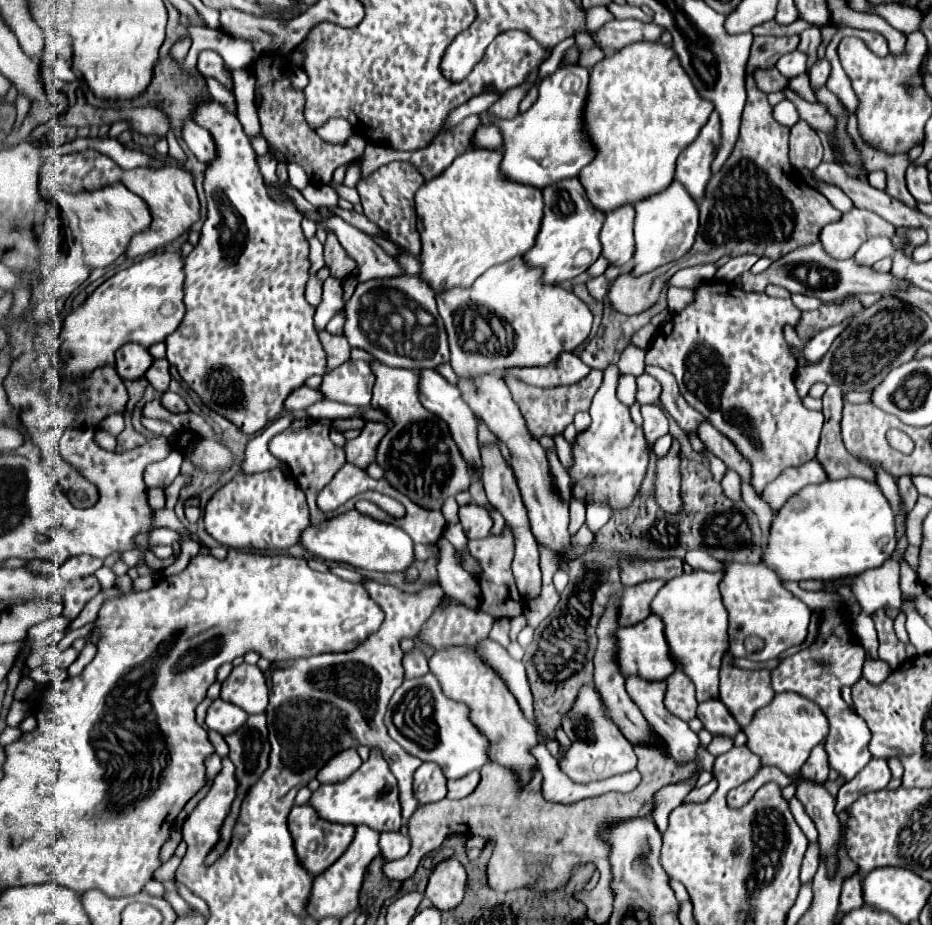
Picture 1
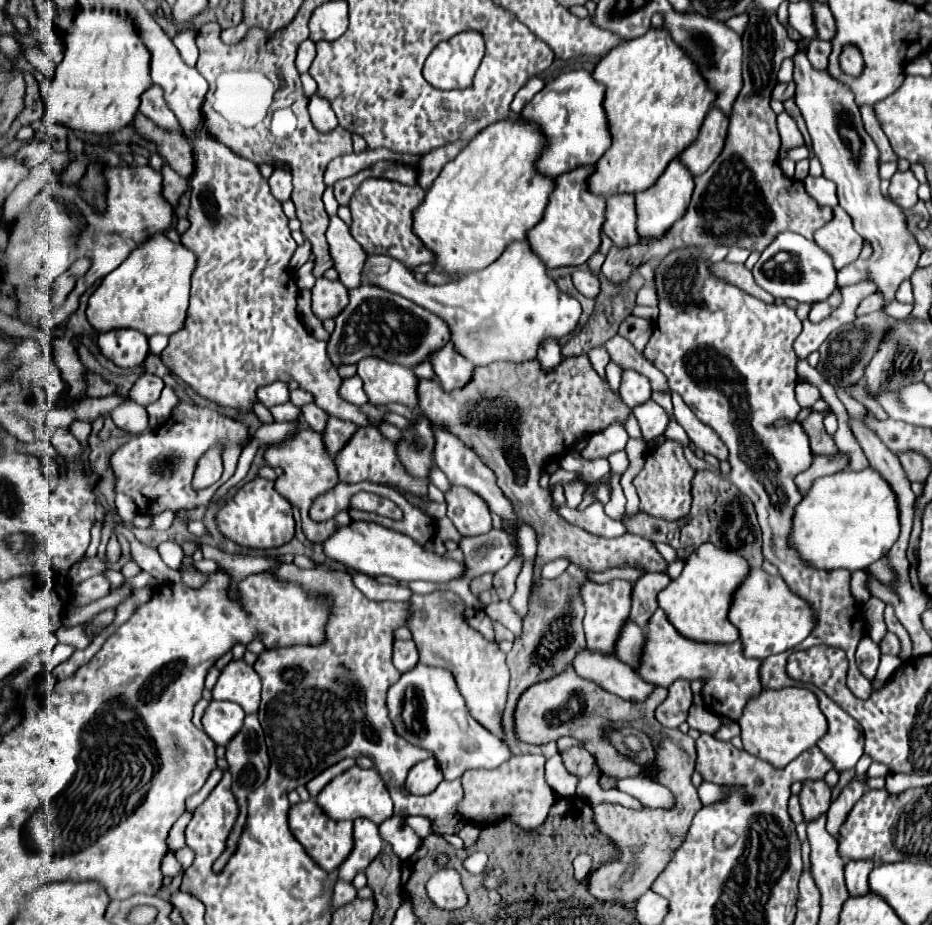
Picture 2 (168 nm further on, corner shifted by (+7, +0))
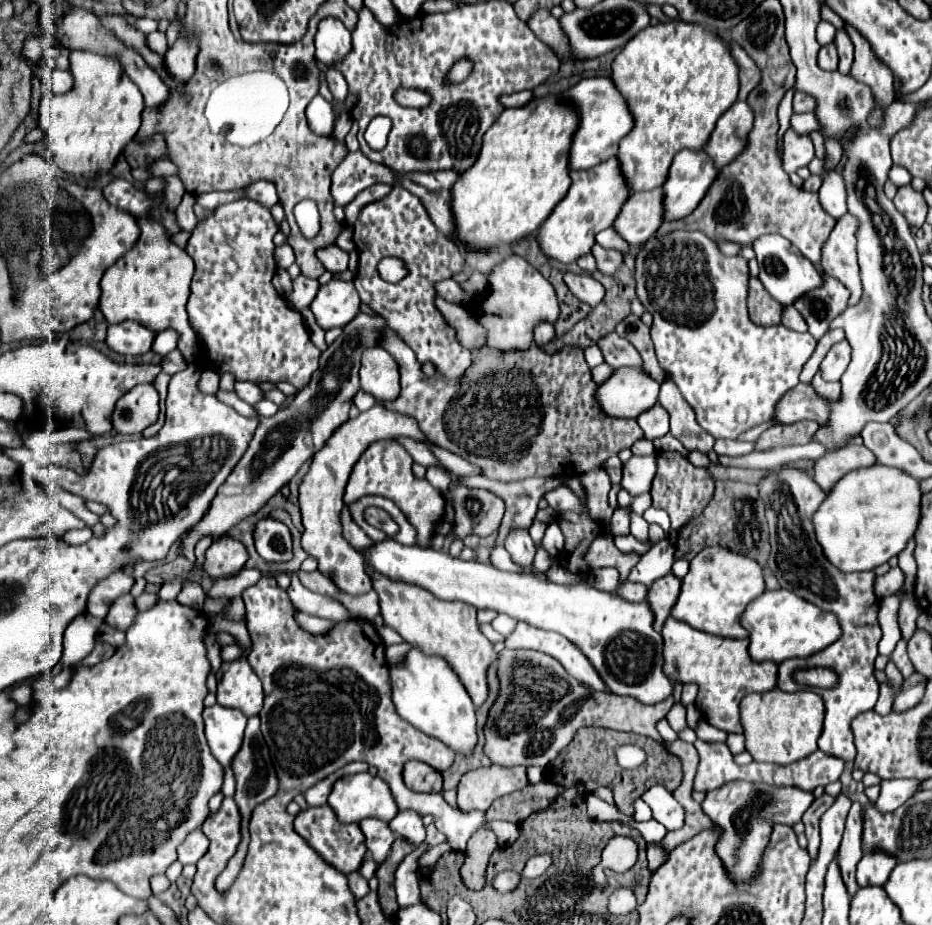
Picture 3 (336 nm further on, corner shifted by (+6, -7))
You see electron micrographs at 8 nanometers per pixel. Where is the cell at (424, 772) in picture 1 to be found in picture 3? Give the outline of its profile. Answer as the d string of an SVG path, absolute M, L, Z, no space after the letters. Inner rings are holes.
M409 761L403 771L405 785L417 793L439 793L443 789L443 777L431 765Z

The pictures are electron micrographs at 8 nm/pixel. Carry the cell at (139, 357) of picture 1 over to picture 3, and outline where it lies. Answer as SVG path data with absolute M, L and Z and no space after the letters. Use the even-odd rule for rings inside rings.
M125 321L107 329L107 345L119 355L143 355L151 349L155 335L135 321Z

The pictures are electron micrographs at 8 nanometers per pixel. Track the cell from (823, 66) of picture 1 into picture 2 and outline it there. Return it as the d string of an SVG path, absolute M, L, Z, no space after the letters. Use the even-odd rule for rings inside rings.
M814 38L808 48L808 58L812 66L818 70L824 70L828 66L828 56L830 56L830 44L820 38Z

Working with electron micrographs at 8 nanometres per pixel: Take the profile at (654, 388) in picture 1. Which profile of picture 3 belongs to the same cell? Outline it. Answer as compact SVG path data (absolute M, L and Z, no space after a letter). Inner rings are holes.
M633 367L615 369L609 381L599 385L595 393L599 405L611 417L639 417L659 395L659 383L645 371Z

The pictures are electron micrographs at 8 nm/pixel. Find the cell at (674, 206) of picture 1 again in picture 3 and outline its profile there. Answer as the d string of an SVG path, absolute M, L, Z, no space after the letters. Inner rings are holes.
M681 151L675 155L669 169L669 177L663 183L663 219L687 217L703 199L707 187L715 181L717 169L713 161L703 153Z

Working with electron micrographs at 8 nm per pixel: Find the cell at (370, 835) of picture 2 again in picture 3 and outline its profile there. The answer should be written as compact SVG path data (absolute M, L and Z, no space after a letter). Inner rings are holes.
M363 819L359 823L363 835L365 835L365 845L367 845L367 855L375 863L383 863L383 859L389 855L391 845L395 841L395 835L391 835L391 829L387 823L379 819Z

